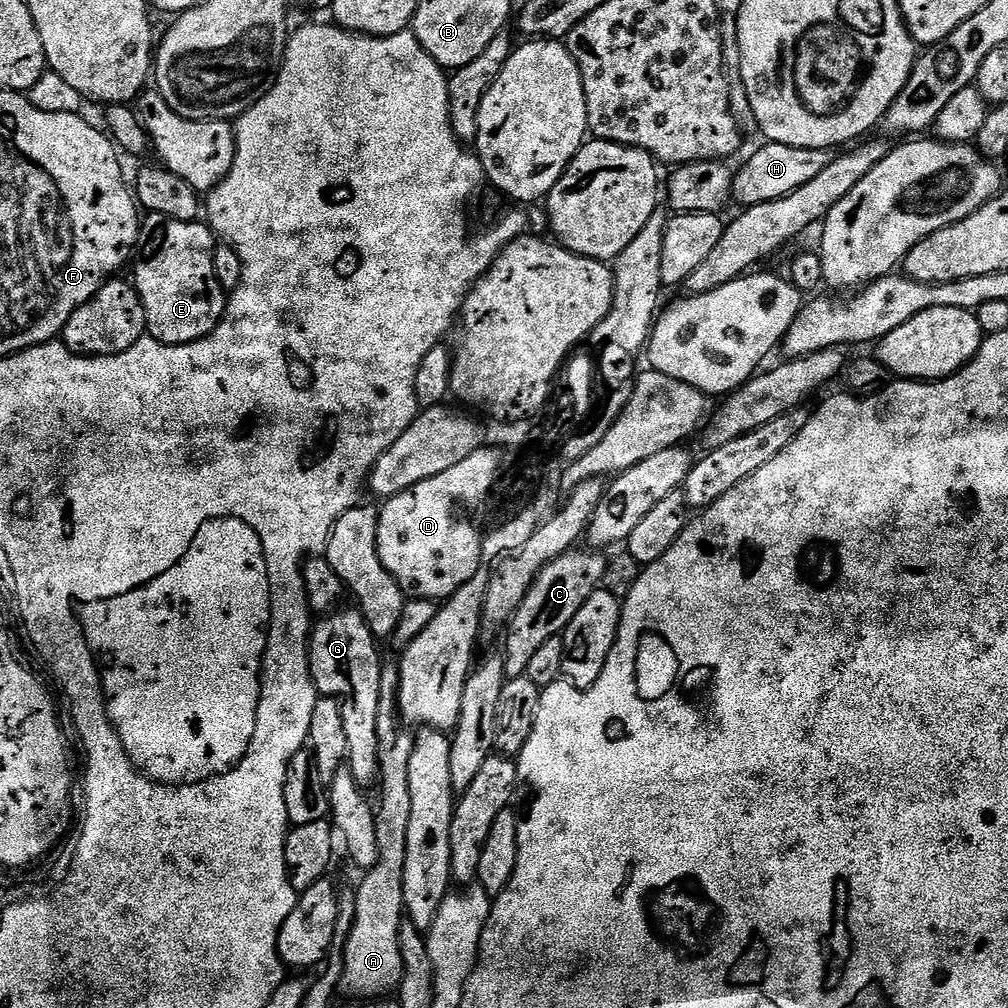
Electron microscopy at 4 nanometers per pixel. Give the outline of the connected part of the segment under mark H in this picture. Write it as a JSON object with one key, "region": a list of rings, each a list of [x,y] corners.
{"region":[[[764,142],[764,145],[741,166],[732,181],[732,195],[740,206],[751,206],[762,202],[774,202],[818,178],[834,159],[827,148],[795,148],[785,144]]]}

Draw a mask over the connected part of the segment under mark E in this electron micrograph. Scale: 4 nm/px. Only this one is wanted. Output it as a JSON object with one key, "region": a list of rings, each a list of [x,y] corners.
{"region":[[[148,214],[140,226],[140,242],[134,253],[136,280],[134,287],[146,310],[147,335],[163,344],[189,344],[210,335],[224,318],[226,293],[214,274],[214,250],[218,243],[211,227],[200,220],[178,222],[162,214]]]}

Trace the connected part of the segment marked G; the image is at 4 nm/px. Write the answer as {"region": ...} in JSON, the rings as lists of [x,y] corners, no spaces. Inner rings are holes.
{"region":[[[337,610],[325,615],[320,625],[313,627],[310,632],[308,645],[308,671],[312,673],[312,682],[316,685],[316,691],[320,696],[334,698],[342,706],[342,723],[346,730],[346,746],[348,758],[346,766],[350,774],[354,774],[354,782],[362,790],[377,787],[380,779],[379,750],[378,750],[378,700],[379,700],[379,676],[382,652],[376,649],[378,640],[368,629],[363,614],[359,610],[344,612]]]}

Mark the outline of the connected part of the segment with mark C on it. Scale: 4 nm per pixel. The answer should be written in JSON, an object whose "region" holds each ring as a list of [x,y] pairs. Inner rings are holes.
{"region":[[[596,550],[580,551],[562,554],[562,558],[550,562],[536,575],[522,606],[518,606],[506,628],[508,641],[502,649],[505,677],[523,676],[526,666],[530,666],[530,658],[534,658],[534,654],[542,650],[550,638],[561,635],[574,614],[582,610],[582,602],[586,602],[586,598],[590,598],[590,594],[597,592],[603,585],[608,560],[600,557],[603,555]]]}

